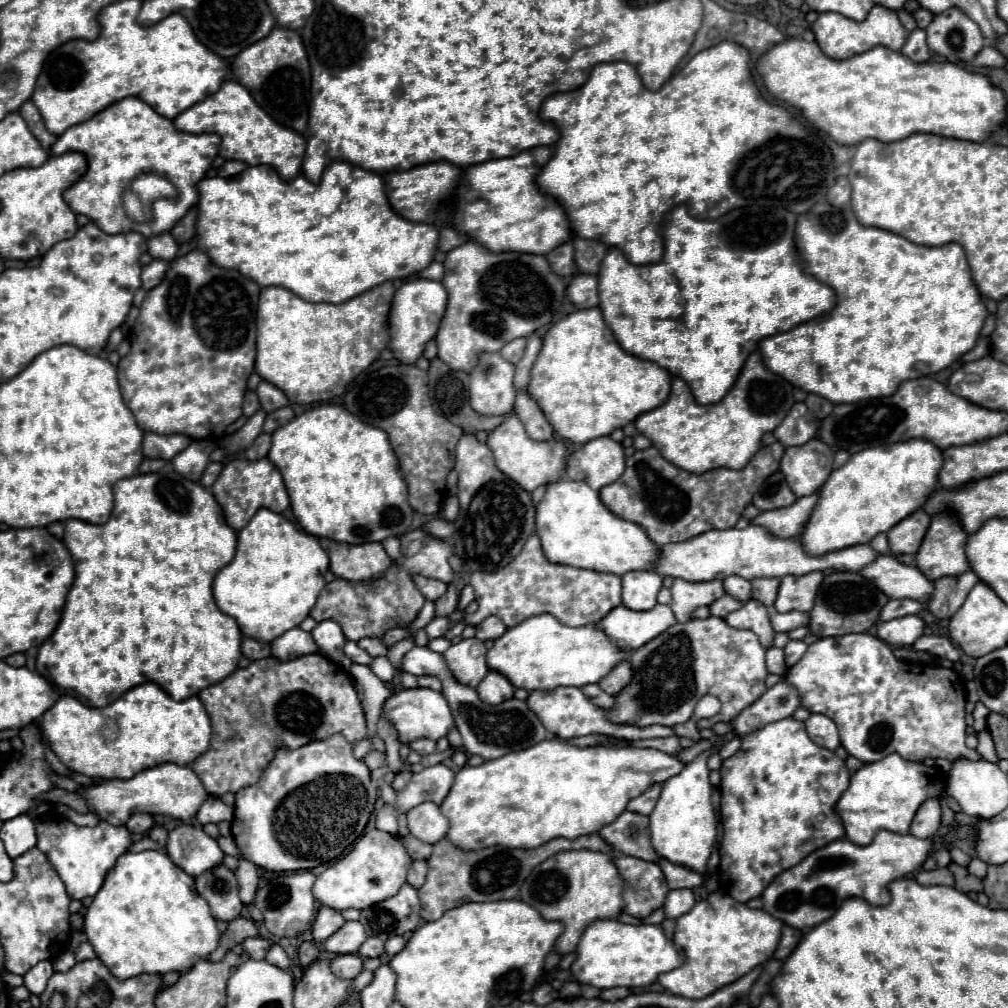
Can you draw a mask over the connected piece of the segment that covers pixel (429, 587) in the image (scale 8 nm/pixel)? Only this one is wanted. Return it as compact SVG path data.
M415 577L415 583L419 587L419 591L425 595L425 599L429 601L435 601L439 599L441 595L447 593L447 583L443 581L437 581L437 579L427 579L427 577Z

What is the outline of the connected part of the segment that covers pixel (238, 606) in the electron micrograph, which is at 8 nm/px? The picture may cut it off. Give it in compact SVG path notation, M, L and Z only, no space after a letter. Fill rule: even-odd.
M259 509L239 533L239 545L233 561L213 579L217 607L239 623L243 637L271 643L285 631L299 627L325 587L323 575L329 569L329 557L315 535L297 529L289 519L269 509Z

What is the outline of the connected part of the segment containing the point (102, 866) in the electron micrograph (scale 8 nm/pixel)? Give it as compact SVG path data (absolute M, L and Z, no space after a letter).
M67 819L37 823L37 847L57 869L71 899L93 897L101 889L117 857L127 853L131 843L133 841L127 827L113 827L105 821L99 821L95 827L77 827Z

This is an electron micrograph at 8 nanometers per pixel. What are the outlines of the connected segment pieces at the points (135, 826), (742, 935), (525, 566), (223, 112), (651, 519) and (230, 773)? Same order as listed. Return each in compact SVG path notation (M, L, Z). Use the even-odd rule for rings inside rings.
M149 813L131 815L131 833L149 831L153 825L155 825L155 821L153 821L153 815L149 815Z
M711 893L675 923L673 943L683 957L683 965L663 973L657 981L673 995L701 999L709 993L741 979L753 967L763 965L775 953L781 935L781 921L763 909L749 909L727 893Z
M537 535L529 537L523 551L509 565L505 565L505 569L497 573L473 573L471 587L475 589L475 599L479 603L479 611L475 615L463 615L463 619L471 625L481 623L487 615L495 615L507 627L515 627L533 615L549 613L563 625L581 627L595 625L613 607L621 605L619 575L553 565L545 559Z
M223 81L217 93L189 107L185 113L175 117L173 123L181 133L217 133L223 141L219 153L223 159L235 159L247 165L273 165L283 179L293 179L301 171L307 145L305 137L277 125L237 81Z
M775 441L761 447L741 471L713 469L703 475L695 475L665 461L655 447L649 447L627 457L625 473L615 483L605 485L599 495L611 513L641 525L647 537L659 547L673 541L687 541L711 529L731 529L739 521L743 509L751 503L761 483L779 469L783 451L785 447Z
M319 653L303 655L285 663L277 661L275 657L253 661L249 667L237 669L223 681L205 687L203 691L199 691L197 697L203 701L211 717L213 737L209 749L201 757L197 757L197 761L191 763L191 769L197 773L197 777L201 777L201 783L205 785L207 793L215 797L221 797L225 793L237 793L243 787L255 785L261 773L267 769L269 761L273 761L277 749L281 747L299 749L309 741L329 739L333 733L343 731L351 745L357 745L359 741L367 739L365 713L353 689L353 683L349 681L341 665L329 661Z

